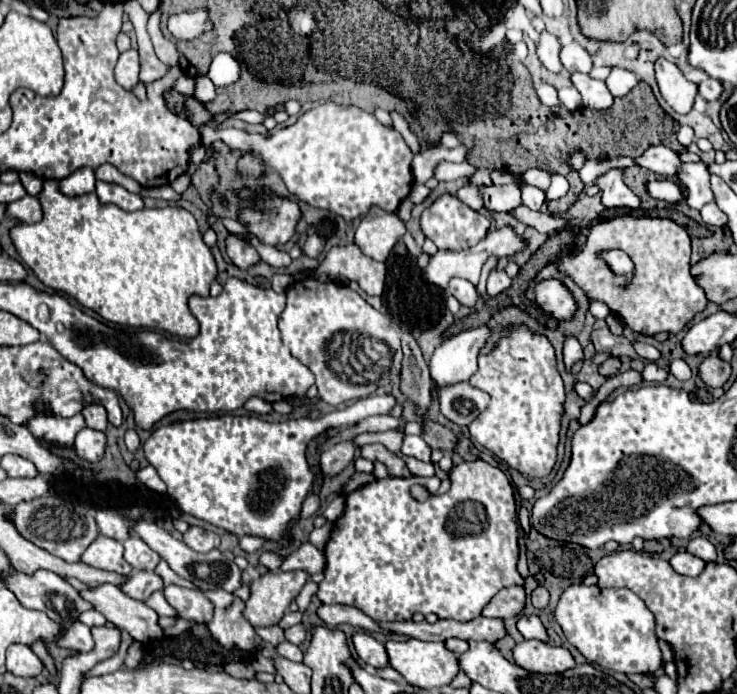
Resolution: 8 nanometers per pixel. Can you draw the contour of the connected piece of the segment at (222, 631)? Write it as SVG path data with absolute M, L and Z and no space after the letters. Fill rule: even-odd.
M207 590L203 592L215 608L213 620L207 624L213 638L225 648L237 650L255 650L261 644L261 638L255 634L253 626L245 620L243 610L245 602L227 590Z

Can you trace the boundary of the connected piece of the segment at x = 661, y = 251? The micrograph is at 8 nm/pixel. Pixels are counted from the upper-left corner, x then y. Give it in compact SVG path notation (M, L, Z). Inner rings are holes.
M617 216L599 226L593 226L587 236L587 246L573 260L563 262L563 270L567 270L577 286L589 296L609 306L613 314L617 314L625 326L629 326L635 334L655 336L657 332L677 334L685 328L685 324L707 306L707 298L703 290L695 284L689 268L691 258L691 238L683 226L667 218L649 218L649 216ZM619 246L631 254L635 262L635 278L629 282L625 278L615 278L603 262L599 262L597 252Z

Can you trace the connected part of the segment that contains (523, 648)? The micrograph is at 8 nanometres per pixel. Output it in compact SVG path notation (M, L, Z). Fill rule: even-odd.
M523 640L513 648L517 666L528 672L539 674L561 674L575 668L575 660L567 648L549 646L539 640Z

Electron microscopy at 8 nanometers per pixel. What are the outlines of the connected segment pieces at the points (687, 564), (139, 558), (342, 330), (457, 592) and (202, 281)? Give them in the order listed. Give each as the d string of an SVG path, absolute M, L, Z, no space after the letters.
M687 552L673 554L669 558L669 564L673 566L675 572L679 572L683 576L697 576L705 566L705 562L701 558L695 558L693 554L687 554Z
M131 536L123 542L125 546L125 560L133 566L133 570L155 570L159 564L159 554L155 554L141 538Z
M305 278L295 282L287 290L287 306L279 316L279 332L283 344L299 358L313 374L319 398L331 406L339 406L347 400L359 400L375 394L383 386L391 386L399 380L401 372L401 334L393 326L391 318L381 310L375 310L349 286L335 282L321 282L317 278Z
M477 458L473 462L461 462L457 464L451 474L451 490L447 494L431 494L427 500L419 502L411 496L411 486L413 484L421 484L425 486L429 492L437 492L437 478L419 478L419 476L409 476L409 478L383 478L383 480L373 480L371 484L347 494L345 500L345 510L341 518L335 520L329 542L325 546L325 578L319 584L319 592L317 598L323 604L345 604L345 606L355 606L359 610L363 610L367 616L375 618L375 620L383 620L383 622L391 622L391 620L409 620L415 612L421 612L423 616L429 612L435 612L439 618L453 618L453 620L461 620L467 622L471 618L477 618L481 614L481 608L501 590L507 586L523 586L525 580L523 576L517 572L517 560L519 560L519 526L517 526L517 506L515 506L515 496L513 496L513 486L509 484L505 472L501 472L499 468L491 466L489 462Z
M55 180L43 182L39 200L43 206L43 220L35 224L17 224L11 230L11 238L23 262L45 286L69 294L81 306L115 324L165 330L179 338L195 338L199 334L199 322L189 318L187 300L193 294L209 294L209 286L217 278L217 264L211 248L203 242L195 218L187 210L167 206L123 212L115 204L101 206L93 192L67 198L61 194Z

